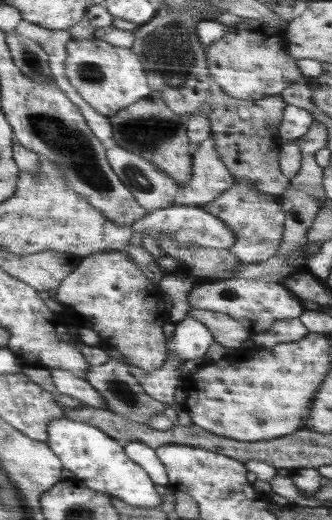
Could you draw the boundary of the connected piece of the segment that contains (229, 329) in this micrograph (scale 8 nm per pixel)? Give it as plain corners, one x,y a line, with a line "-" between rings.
189,308
187,314
188,318
207,325
216,343
220,343
228,349
242,349
241,343
250,337
245,325
228,317
228,315
224,315
225,313

